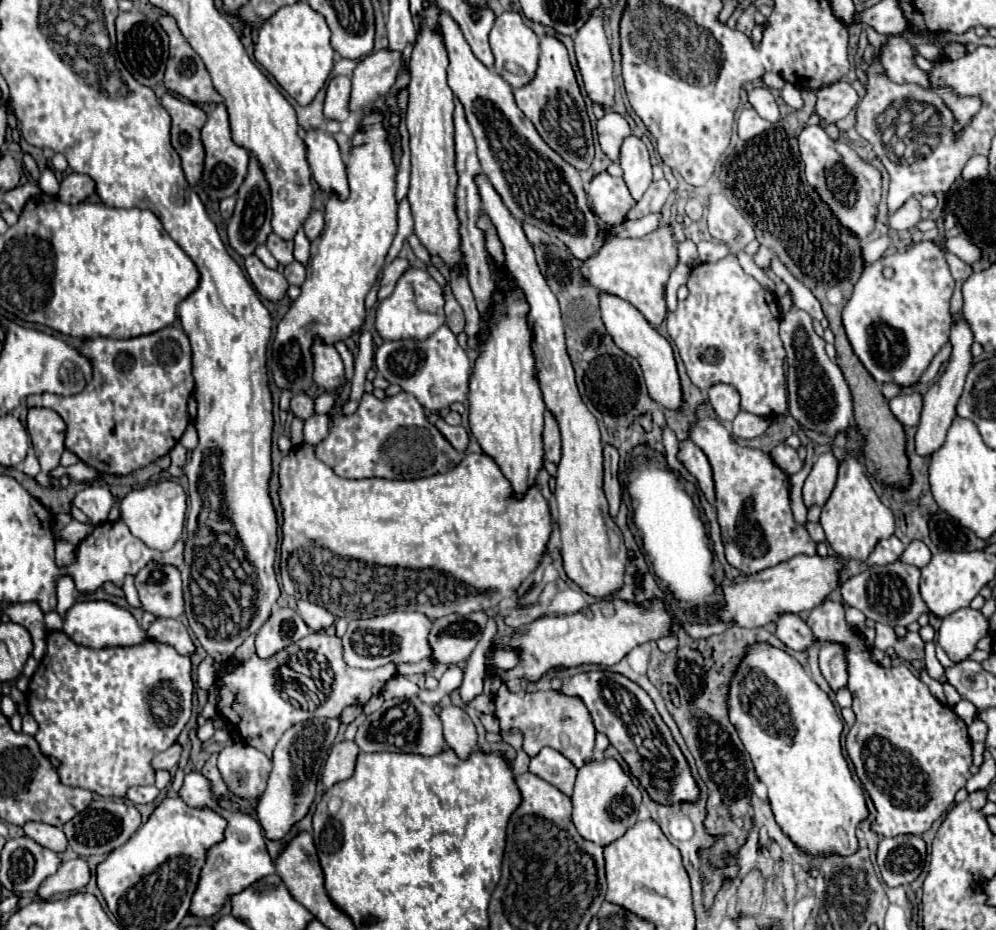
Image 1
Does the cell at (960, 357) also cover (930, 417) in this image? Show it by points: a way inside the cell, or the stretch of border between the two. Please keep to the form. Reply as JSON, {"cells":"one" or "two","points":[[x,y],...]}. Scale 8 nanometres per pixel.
{"cells":"one","points":[[946,388]]}

